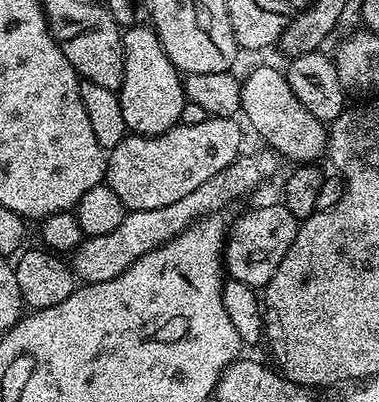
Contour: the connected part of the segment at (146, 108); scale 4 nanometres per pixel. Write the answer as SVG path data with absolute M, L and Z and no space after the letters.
M138 22L132 28L122 31L123 42L123 82L119 89L119 106L123 106L123 122L134 136L158 136L181 123L185 105L185 82L182 73L177 71L171 58L163 50L155 30L151 26Z

